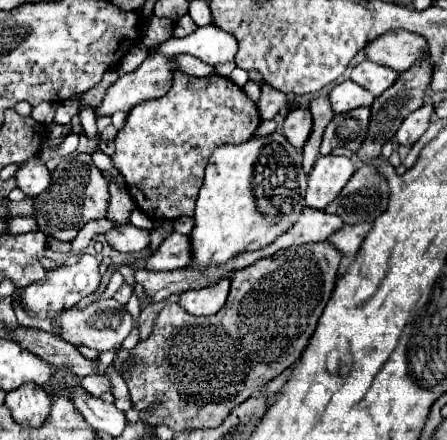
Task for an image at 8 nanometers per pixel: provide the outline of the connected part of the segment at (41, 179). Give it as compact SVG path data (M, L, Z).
M38 157L26 161L16 175L16 183L24 191L26 197L36 197L42 191L46 191L50 179L52 179L50 171L46 169L46 165Z

